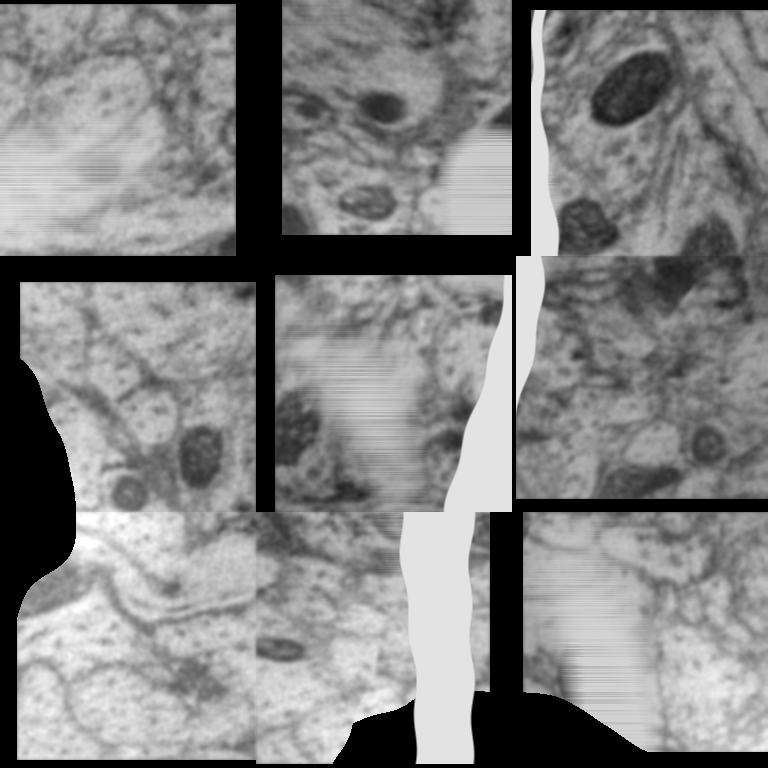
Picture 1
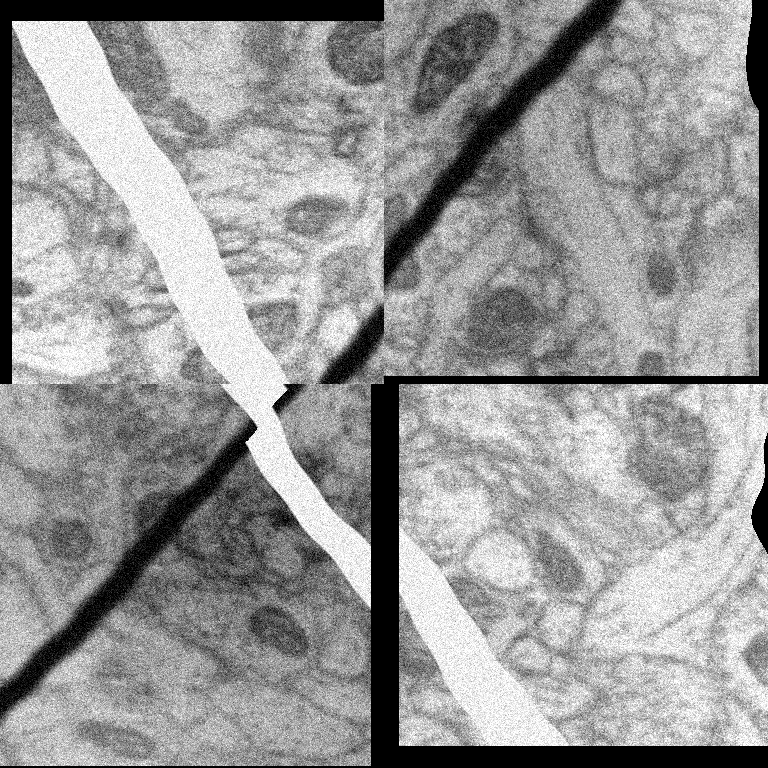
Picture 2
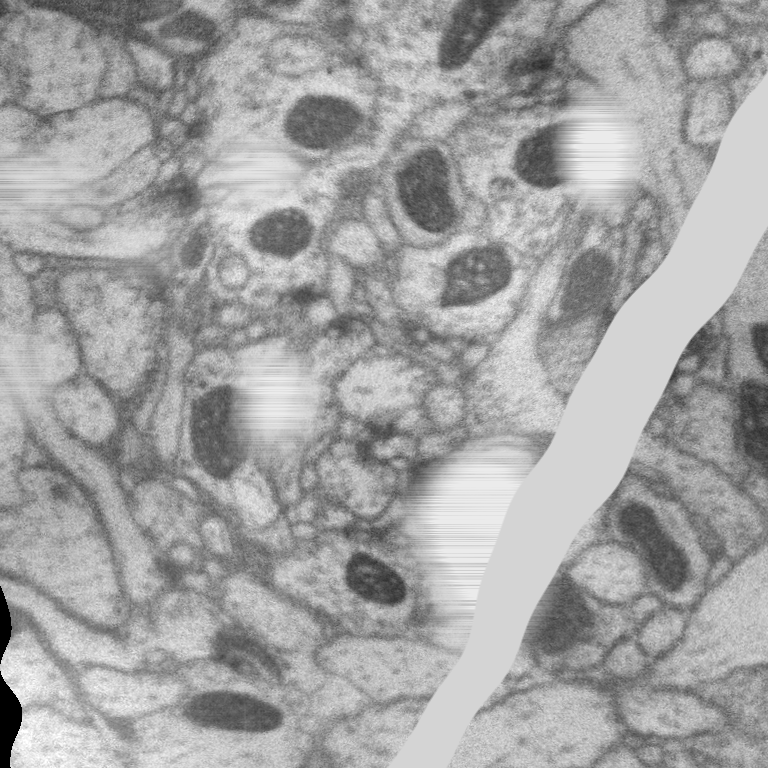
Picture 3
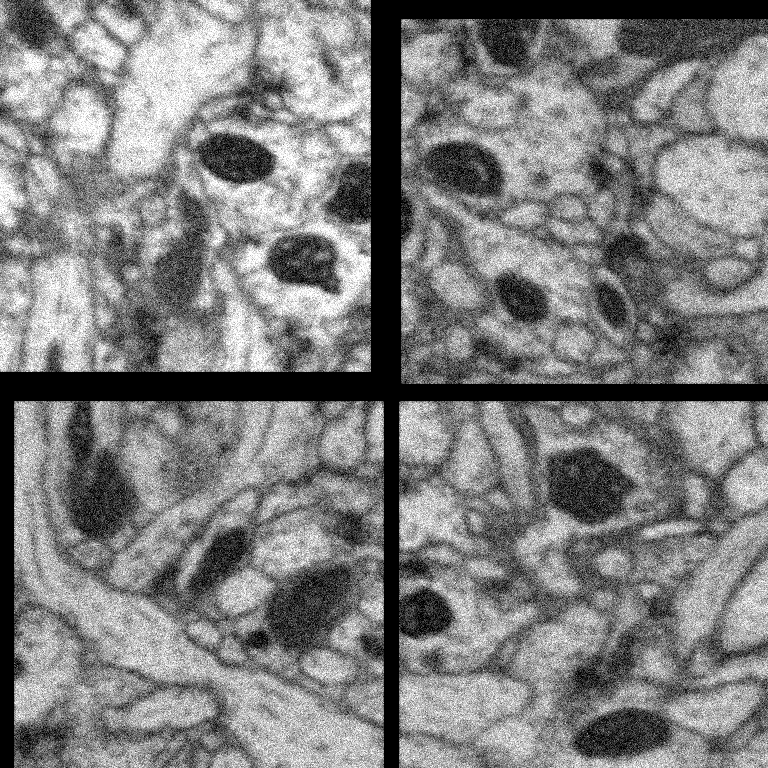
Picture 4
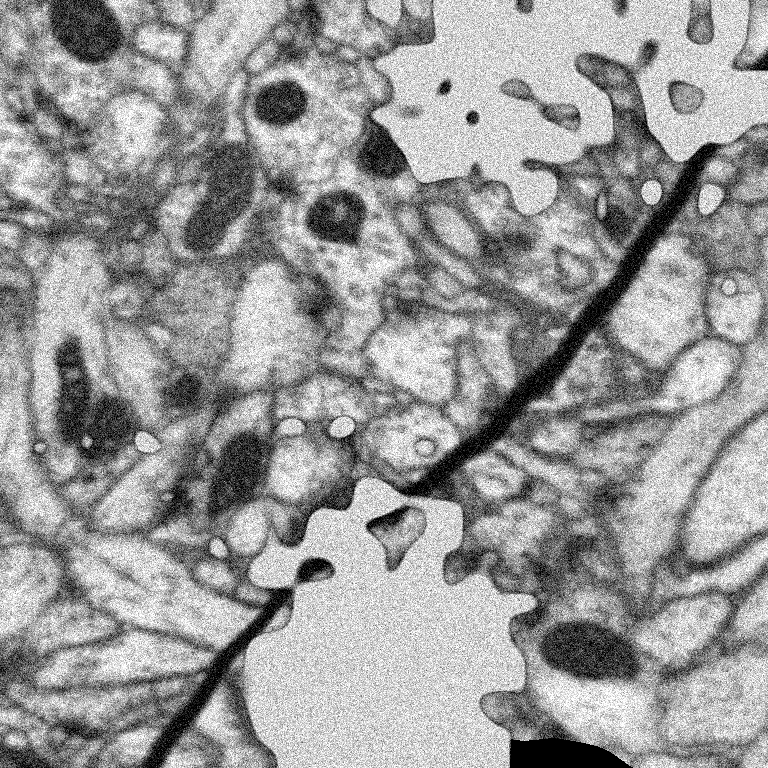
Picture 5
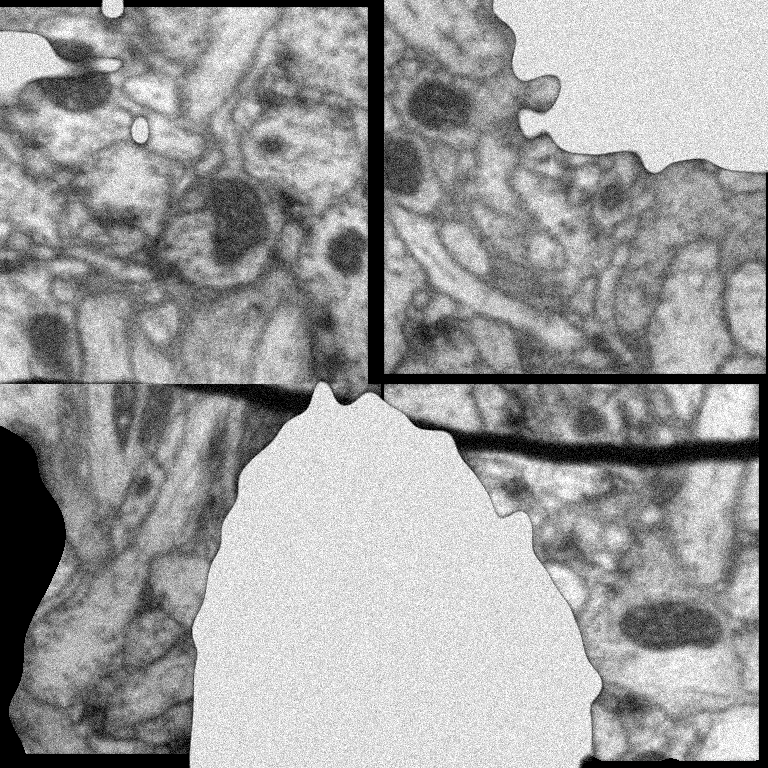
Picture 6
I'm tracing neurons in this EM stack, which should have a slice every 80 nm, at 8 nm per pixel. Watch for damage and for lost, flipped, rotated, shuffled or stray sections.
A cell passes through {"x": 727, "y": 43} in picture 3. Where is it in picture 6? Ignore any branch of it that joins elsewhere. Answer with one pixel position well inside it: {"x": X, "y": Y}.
{"x": 156, "y": 91}

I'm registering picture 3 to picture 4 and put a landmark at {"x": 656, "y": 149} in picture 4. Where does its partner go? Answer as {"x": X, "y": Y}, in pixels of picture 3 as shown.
{"x": 148, "y": 110}

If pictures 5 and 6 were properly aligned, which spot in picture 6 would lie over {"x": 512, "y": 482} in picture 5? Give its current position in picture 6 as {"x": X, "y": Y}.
{"x": 593, "y": 475}

